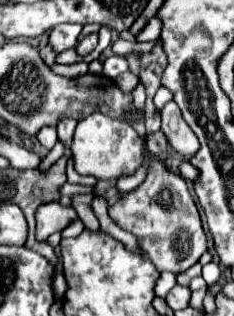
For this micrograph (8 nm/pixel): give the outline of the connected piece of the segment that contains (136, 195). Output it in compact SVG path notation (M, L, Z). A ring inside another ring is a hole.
M150 156L146 180L114 206L110 206L108 212L122 230L136 236L140 250L152 258L160 272L180 274L194 266L208 250L200 214L184 178L168 170L168 166L156 156Z

